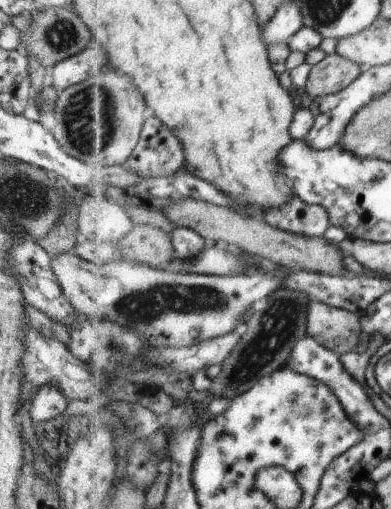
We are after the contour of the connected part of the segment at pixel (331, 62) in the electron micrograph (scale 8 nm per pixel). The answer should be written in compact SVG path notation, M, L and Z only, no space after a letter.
M337 52L313 67L305 91L313 97L332 95L349 88L364 72L357 61Z

